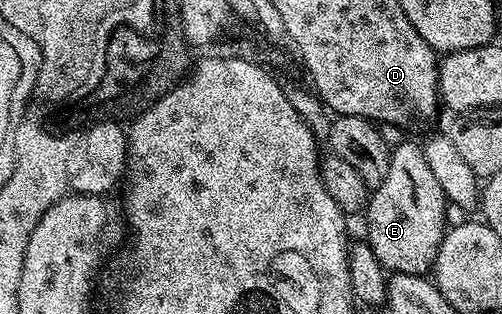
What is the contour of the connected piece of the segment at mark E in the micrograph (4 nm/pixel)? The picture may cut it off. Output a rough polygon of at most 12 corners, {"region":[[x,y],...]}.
{"region":[[419,143],[395,145],[368,198],[366,242],[425,275],[448,206]]}

